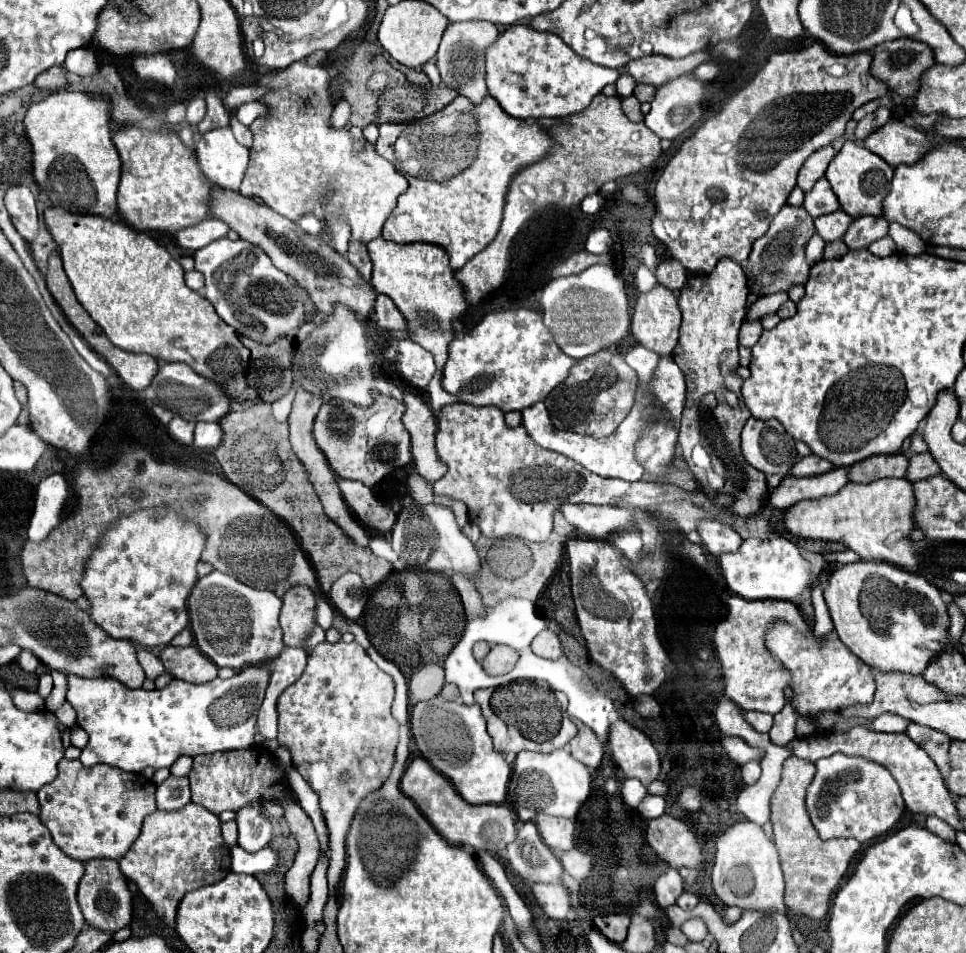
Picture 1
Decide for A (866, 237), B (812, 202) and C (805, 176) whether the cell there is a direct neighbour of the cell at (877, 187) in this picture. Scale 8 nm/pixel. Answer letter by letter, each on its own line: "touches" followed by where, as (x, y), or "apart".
A: touches (868, 215)
B: touches (833, 191)
C: touches (829, 163)

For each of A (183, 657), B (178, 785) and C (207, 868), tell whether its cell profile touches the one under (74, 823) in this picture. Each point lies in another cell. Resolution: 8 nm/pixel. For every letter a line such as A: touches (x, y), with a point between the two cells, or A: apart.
A: apart
B: touches (155, 798)
C: touches (138, 834)

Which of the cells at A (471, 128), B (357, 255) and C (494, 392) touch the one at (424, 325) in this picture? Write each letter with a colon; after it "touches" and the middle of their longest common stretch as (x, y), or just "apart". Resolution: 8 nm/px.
A: touches (423, 242)
B: touches (371, 261)
C: touches (441, 374)

